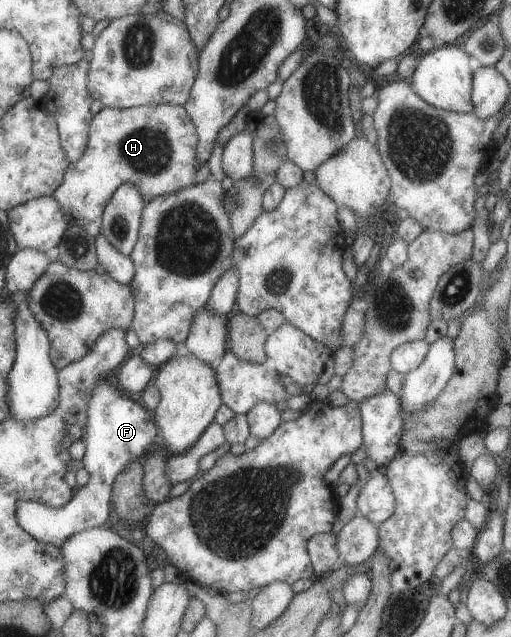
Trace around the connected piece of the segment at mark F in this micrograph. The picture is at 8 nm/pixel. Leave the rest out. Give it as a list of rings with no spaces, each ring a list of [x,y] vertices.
[[[103,380],[93,391],[89,408],[88,423],[83,429],[86,453],[84,468],[90,474],[89,482],[76,490],[75,497],[62,508],[47,507],[43,503],[30,500],[20,501],[17,515],[21,526],[34,538],[47,544],[54,544],[61,550],[74,534],[100,527],[112,517],[112,484],[116,475],[128,462],[144,455],[153,439],[158,435],[154,416],[137,401],[122,397],[122,393],[112,381]]]

